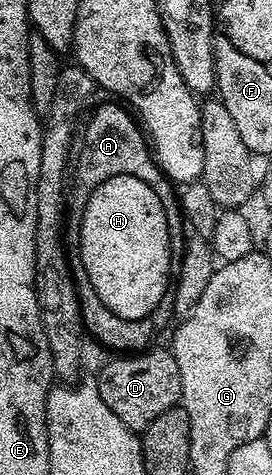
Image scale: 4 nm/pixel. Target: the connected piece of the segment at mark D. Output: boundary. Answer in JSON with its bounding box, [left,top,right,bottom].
[95,350,182,434]

